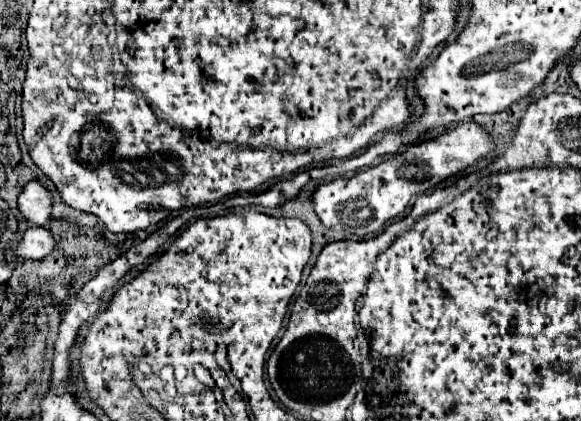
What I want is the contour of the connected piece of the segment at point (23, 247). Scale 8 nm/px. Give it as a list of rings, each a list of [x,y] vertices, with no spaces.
[[[42,226],[28,228],[24,232],[22,240],[12,246],[14,254],[24,260],[42,260],[44,256],[48,256],[52,252],[52,248],[54,248],[54,238],[52,238],[50,230],[46,230]]]

